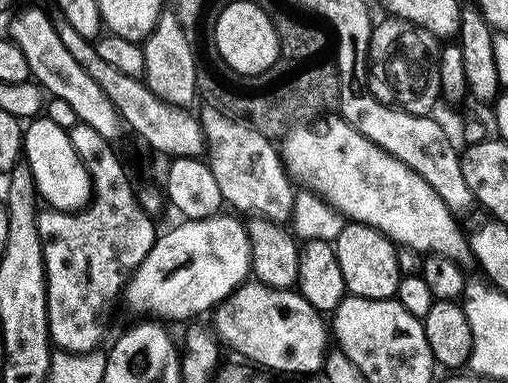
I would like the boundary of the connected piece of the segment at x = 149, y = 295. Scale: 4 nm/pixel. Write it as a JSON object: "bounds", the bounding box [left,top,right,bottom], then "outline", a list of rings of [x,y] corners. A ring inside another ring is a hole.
{"bounds":[127,212,252,320],"outline":[[[218,212],[213,215],[212,218],[194,218],[192,220],[181,220],[178,221],[178,226],[174,230],[169,230],[165,235],[158,237],[153,243],[151,252],[147,252],[147,256],[143,260],[143,264],[139,264],[139,268],[133,272],[132,278],[129,279],[127,283],[127,295],[129,294],[129,302],[137,310],[146,310],[146,315],[158,316],[160,319],[169,320],[165,318],[185,318],[184,320],[193,320],[201,314],[204,310],[212,311],[214,308],[221,305],[242,282],[246,281],[251,274],[251,264],[252,264],[252,246],[249,243],[249,234],[246,230],[246,223],[244,221],[240,222],[237,217],[232,213],[225,214],[226,212]]]}

